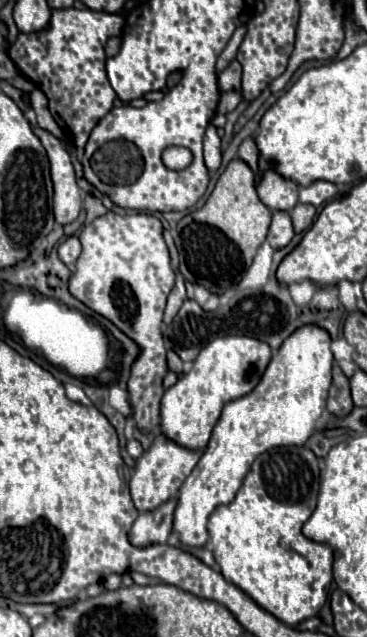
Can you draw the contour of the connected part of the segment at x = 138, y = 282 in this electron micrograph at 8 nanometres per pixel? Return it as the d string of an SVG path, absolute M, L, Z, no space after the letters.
M108 210L104 216L98 216L84 226L80 234L82 254L70 278L70 292L80 302L112 320L142 348L138 360L132 364L128 394L134 406L134 420L144 434L158 430L160 400L164 396L162 376L168 372L162 340L162 314L174 286L174 270L162 232L162 222L152 214L138 212L120 216L118 212Z

